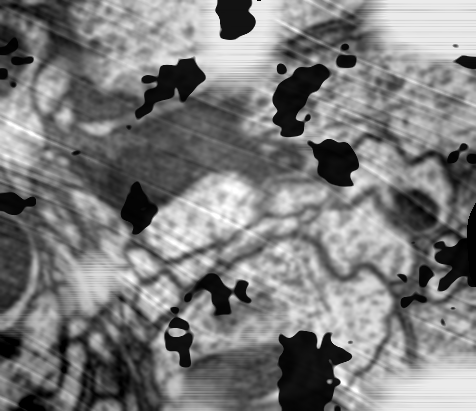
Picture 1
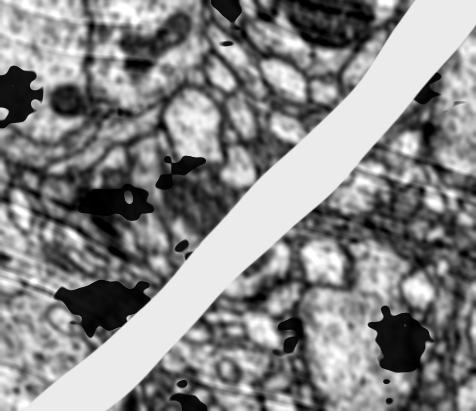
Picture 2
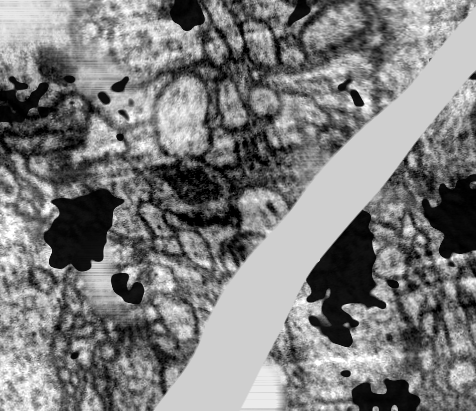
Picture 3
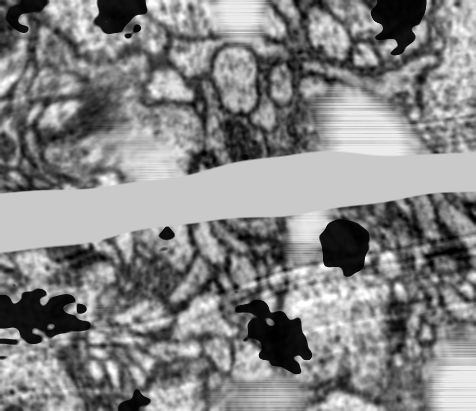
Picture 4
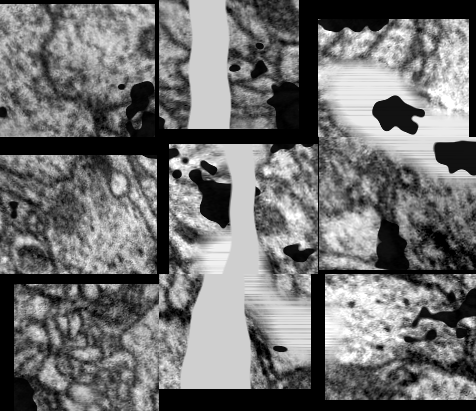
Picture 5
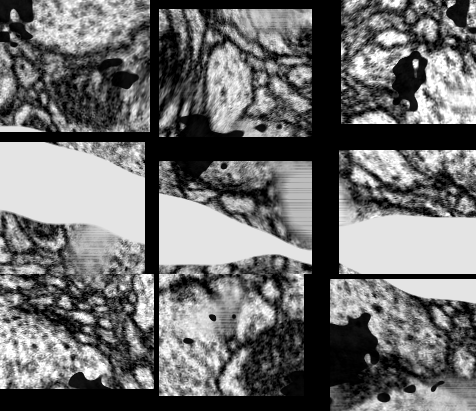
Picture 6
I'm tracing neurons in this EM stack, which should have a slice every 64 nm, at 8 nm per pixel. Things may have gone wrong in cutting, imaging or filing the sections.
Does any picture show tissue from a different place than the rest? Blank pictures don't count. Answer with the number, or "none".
1

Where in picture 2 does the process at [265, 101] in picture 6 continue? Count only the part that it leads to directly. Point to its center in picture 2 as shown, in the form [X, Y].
[240, 172]

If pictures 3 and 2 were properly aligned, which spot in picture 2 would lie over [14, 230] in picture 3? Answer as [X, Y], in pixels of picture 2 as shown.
[34, 267]

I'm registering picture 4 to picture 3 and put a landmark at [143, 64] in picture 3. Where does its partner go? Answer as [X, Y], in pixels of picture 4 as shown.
[196, 31]

